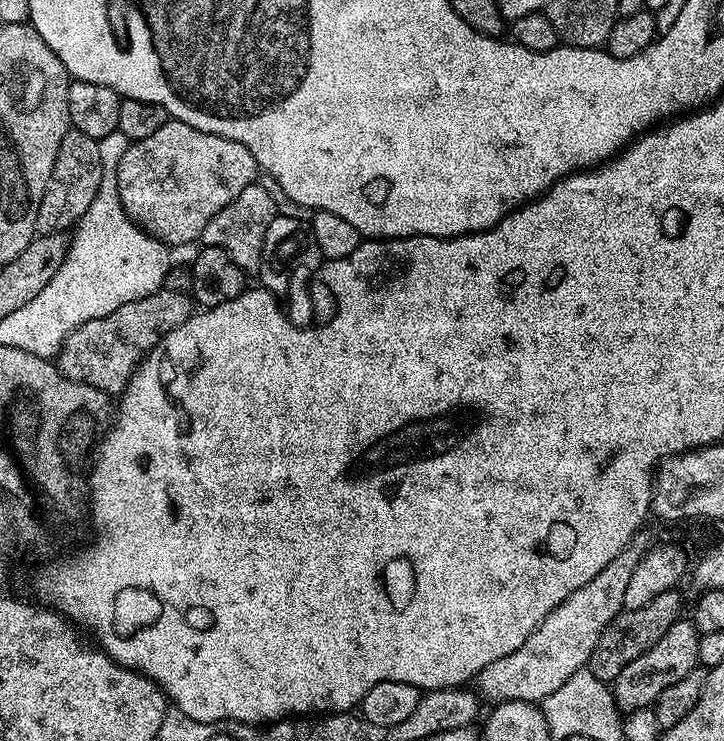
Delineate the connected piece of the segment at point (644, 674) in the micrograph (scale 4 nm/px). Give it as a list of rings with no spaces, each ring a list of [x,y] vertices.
[[[681,618],[666,630],[666,634],[662,634],[662,638],[658,638],[658,642],[654,642],[654,646],[650,646],[650,650],[646,650],[646,654],[642,654],[642,658],[634,658],[634,662],[630,662],[630,666],[626,666],[614,681],[614,695],[621,713],[629,714],[655,705],[666,686],[674,686],[674,682],[693,672],[700,664],[699,641],[700,633],[696,631],[695,624],[691,619]]]

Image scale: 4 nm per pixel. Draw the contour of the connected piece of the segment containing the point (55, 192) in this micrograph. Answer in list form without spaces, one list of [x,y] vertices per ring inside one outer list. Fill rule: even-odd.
[[[69,128],[62,138],[62,146],[58,146],[58,158],[54,158],[54,170],[38,206],[37,233],[67,233],[79,222],[82,214],[90,210],[90,202],[94,202],[94,194],[98,194],[98,186],[102,182],[106,159],[105,153],[100,153],[100,148],[101,141],[90,138],[90,134],[82,134],[77,128]]]

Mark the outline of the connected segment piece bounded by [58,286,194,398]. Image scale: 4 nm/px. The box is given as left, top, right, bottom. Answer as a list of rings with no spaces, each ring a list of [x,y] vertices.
[[[167,286],[146,298],[138,298],[138,302],[126,302],[126,306],[118,306],[114,314],[94,318],[68,333],[58,353],[59,370],[74,382],[94,386],[113,398],[119,397],[149,350],[167,332],[182,326],[193,311],[194,304],[187,291]]]

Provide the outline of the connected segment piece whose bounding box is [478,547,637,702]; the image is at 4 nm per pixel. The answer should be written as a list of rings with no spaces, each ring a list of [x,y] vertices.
[[[626,547],[598,578],[586,582],[574,594],[570,594],[554,609],[545,620],[514,650],[514,654],[506,654],[506,658],[498,658],[486,666],[478,677],[478,692],[485,701],[501,702],[510,700],[526,700],[543,702],[547,696],[554,694],[570,674],[585,667],[591,658],[591,651],[599,636],[606,630],[611,620],[624,611],[626,585],[630,582],[630,574],[636,568],[637,557],[632,556],[633,549]]]

